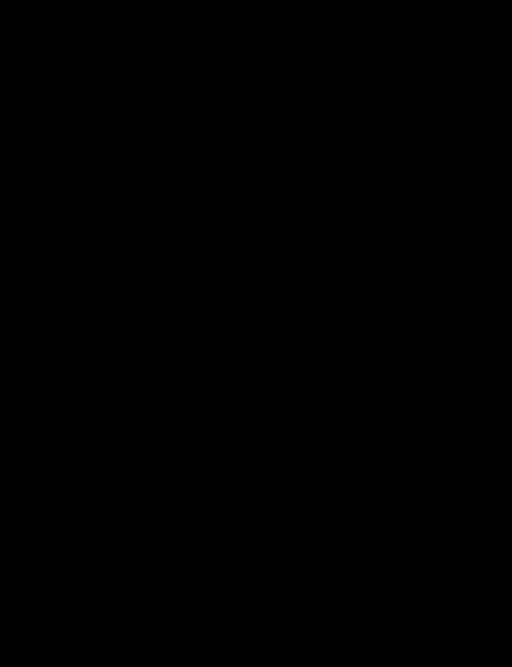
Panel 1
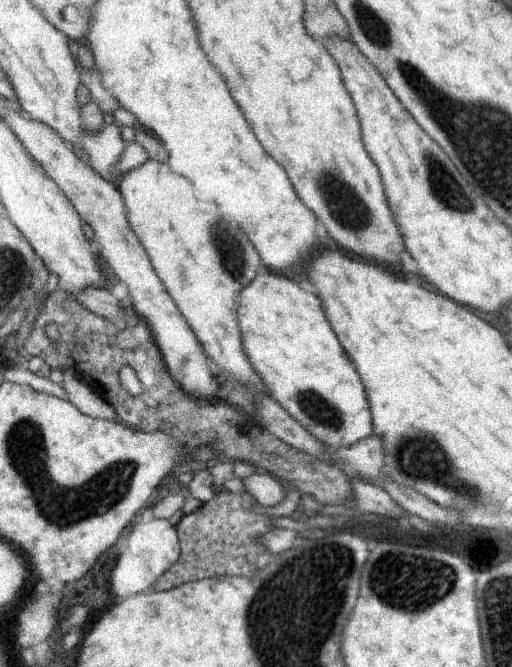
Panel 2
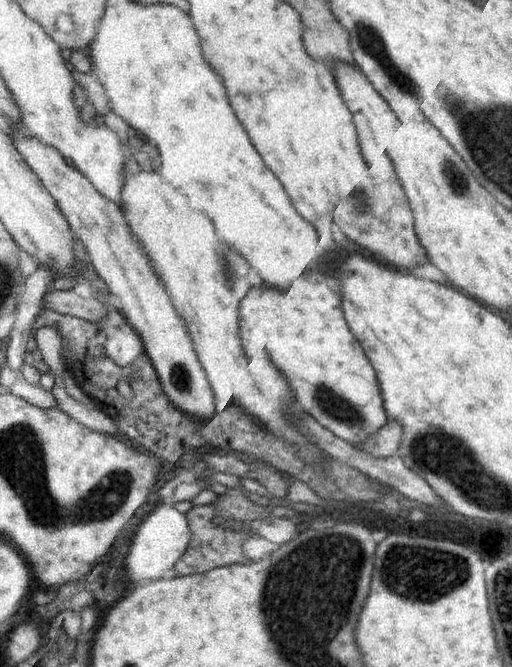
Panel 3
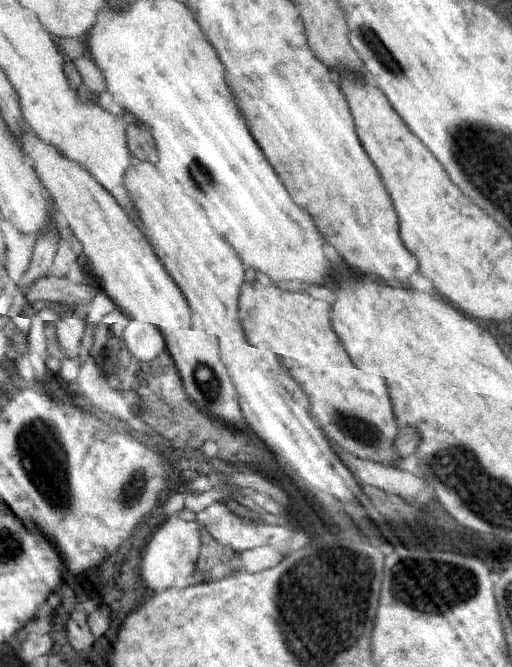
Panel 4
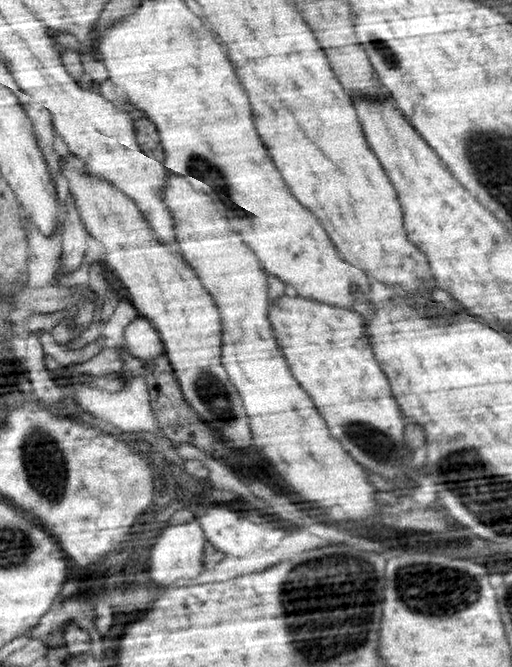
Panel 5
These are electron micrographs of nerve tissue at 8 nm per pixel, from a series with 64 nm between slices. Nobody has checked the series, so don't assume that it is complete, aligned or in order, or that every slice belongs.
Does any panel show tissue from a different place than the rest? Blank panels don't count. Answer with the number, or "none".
none

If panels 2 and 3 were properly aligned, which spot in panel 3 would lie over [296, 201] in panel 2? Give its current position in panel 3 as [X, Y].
[289, 210]

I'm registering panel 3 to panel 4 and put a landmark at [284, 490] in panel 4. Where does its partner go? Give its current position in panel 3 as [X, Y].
[278, 478]

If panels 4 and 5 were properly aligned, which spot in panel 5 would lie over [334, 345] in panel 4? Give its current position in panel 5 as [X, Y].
[358, 354]

